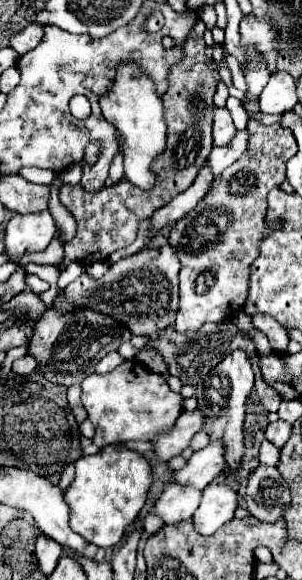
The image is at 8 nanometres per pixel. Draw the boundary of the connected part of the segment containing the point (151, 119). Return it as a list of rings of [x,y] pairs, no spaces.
[[[122,64],[116,72],[112,88],[100,100],[100,108],[104,118],[112,122],[112,126],[124,134],[126,138],[126,158],[124,158],[124,176],[138,188],[150,190],[154,186],[154,176],[150,174],[152,160],[164,152],[166,146],[166,124],[162,118],[162,100],[156,94],[154,82],[148,74],[142,72],[136,64]]]

